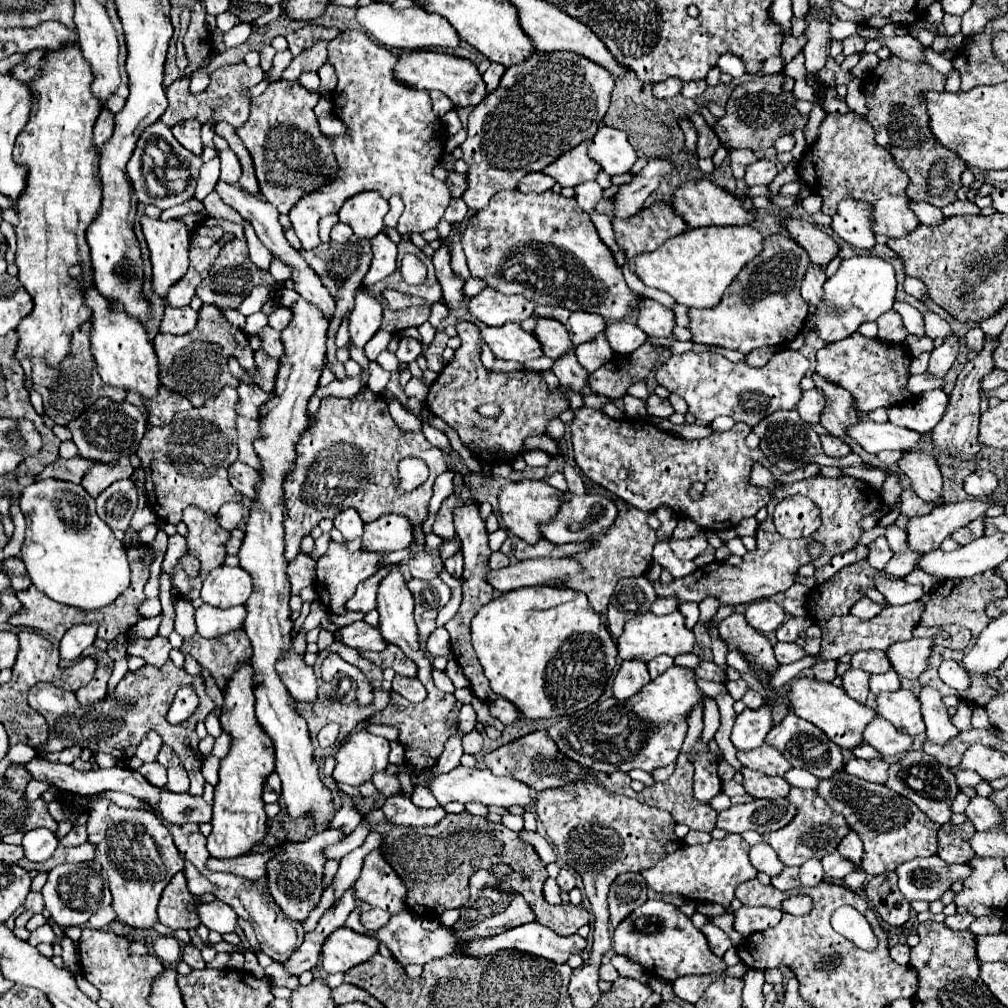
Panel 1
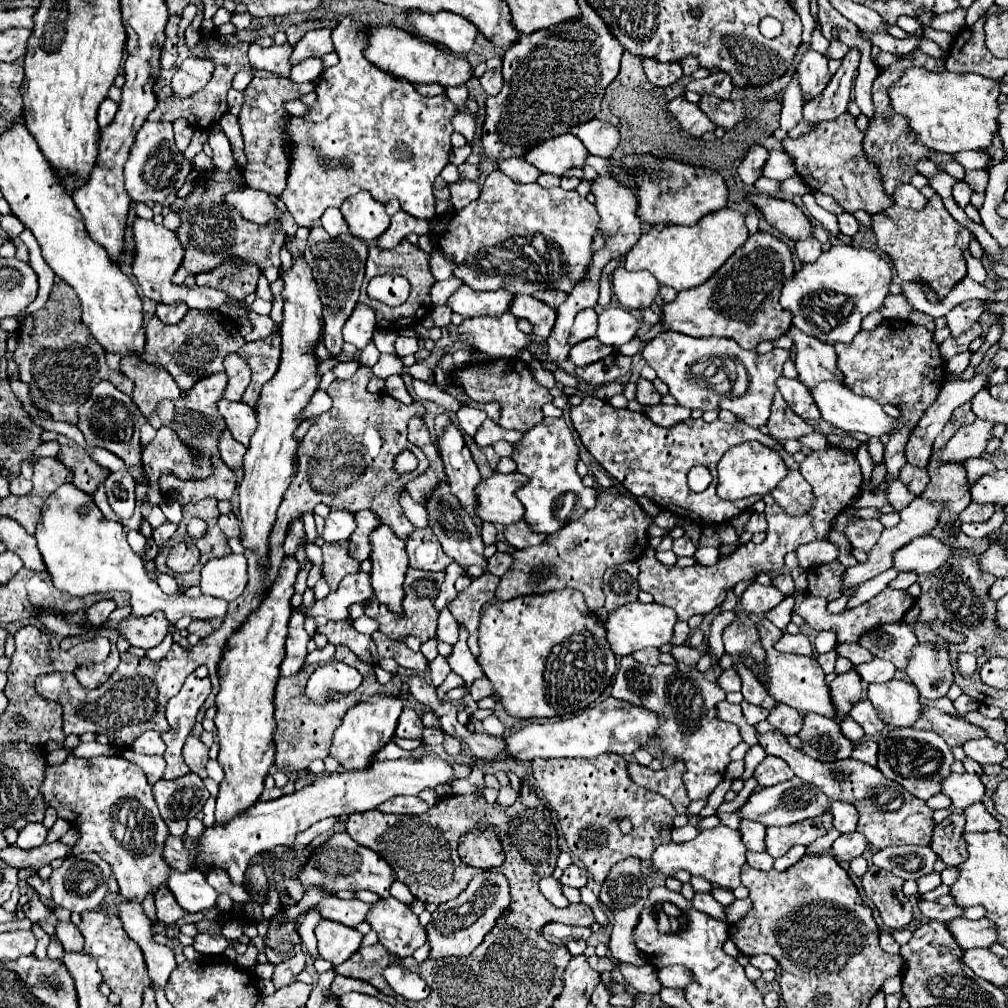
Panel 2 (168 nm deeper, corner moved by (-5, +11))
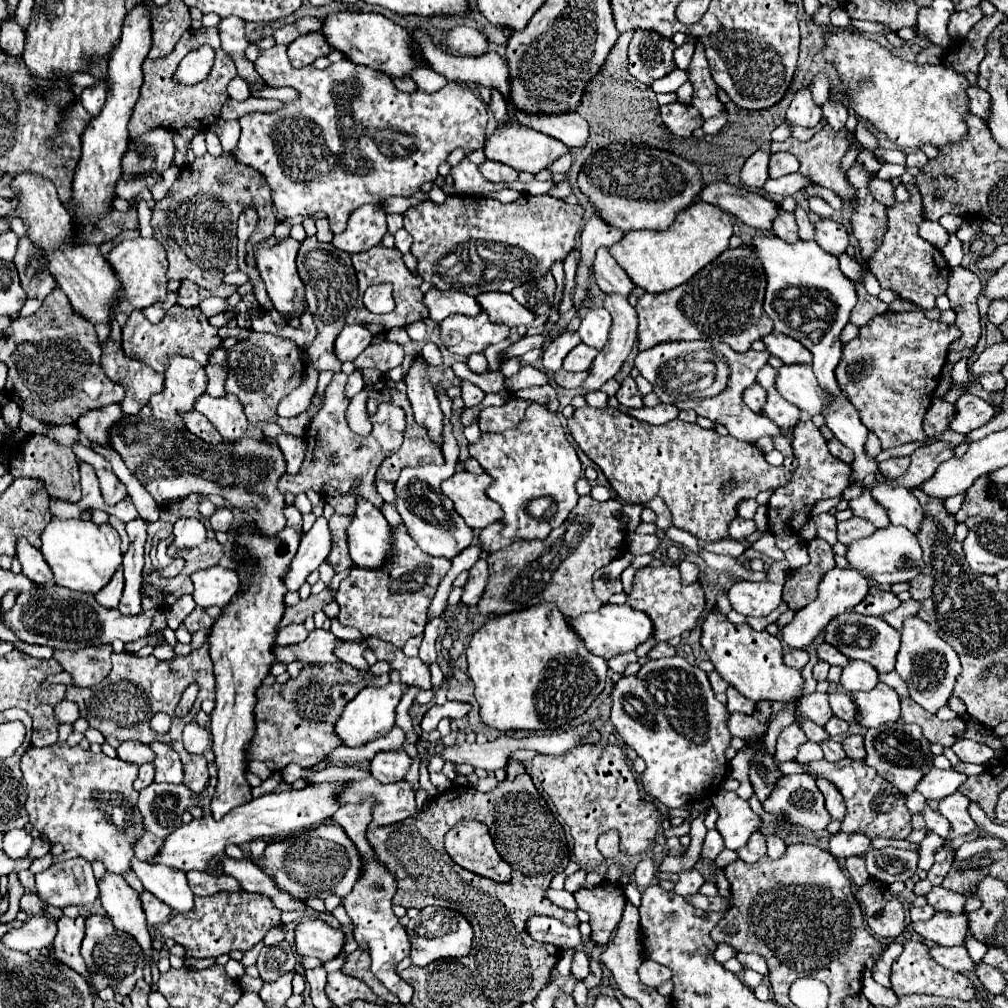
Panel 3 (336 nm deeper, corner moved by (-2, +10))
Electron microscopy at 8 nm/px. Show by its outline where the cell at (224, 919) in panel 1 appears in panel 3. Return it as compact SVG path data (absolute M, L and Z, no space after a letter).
M140 859L132 861L132 871L140 877L146 891L156 895L160 901L166 901L176 913L188 913L194 909L194 893L188 887L184 871Z

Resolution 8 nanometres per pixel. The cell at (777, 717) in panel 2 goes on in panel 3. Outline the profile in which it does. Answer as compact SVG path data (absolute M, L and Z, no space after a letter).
M796 723L784 727L780 737L778 737L778 745L776 745L776 763L794 761L796 753L798 753L798 747L806 741L808 741L806 735L802 733L802 729Z

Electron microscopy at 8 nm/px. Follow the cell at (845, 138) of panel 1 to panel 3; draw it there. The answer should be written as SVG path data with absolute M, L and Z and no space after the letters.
M824 125L810 141L798 141L798 139L794 139L794 137L788 137L788 139L782 141L782 143L772 143L772 151L788 151L788 153L796 155L798 161L800 161L800 173L806 175L814 185L832 189L832 191L838 193L846 203L854 203L856 191L854 191L854 187L850 185L846 171L842 171L842 167L840 167L842 157L844 157L846 151L848 151L846 133L848 133L846 127L840 129L840 131L834 131L830 125Z

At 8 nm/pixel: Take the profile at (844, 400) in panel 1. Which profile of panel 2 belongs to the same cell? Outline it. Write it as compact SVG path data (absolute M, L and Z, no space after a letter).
M789 328L785 332L793 340L793 352L795 352L795 366L799 372L799 380L805 386L815 386L823 380L837 380L839 368L837 368L837 356L835 348L829 344L819 342L813 336L807 336L799 332L797 328Z

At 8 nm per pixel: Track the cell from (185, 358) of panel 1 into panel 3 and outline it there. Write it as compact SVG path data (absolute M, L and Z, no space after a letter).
M174 305L172 309L168 309L166 317L154 325L150 323L144 313L134 311L126 325L122 327L122 349L128 357L144 361L146 365L150 365L154 371L164 373L168 369L168 359L172 355L182 355L182 357L190 357L196 359L200 365L208 365L208 357L214 349L222 347L222 337L218 335L218 327L210 325L208 319L202 315L200 307L182 307L182 305Z

